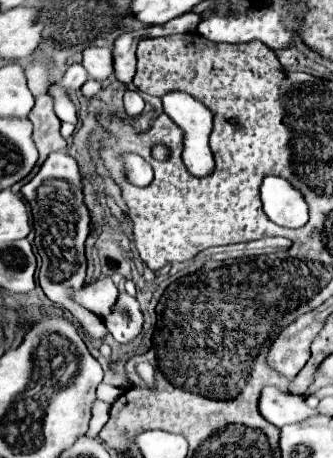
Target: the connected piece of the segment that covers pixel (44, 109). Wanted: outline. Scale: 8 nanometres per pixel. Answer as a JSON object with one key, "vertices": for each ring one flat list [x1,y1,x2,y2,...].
{"vertices":[[49,93,39,95,35,99,35,107,31,109,29,119,33,123,33,141,39,149,37,165,41,165,49,153,61,151,67,147,65,139,59,133,61,121,57,119,57,115,53,111,53,99,49,97]]}

